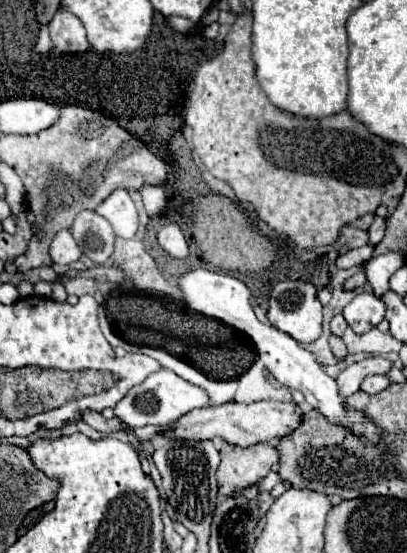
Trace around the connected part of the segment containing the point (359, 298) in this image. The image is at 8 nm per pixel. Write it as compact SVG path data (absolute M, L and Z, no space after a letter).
M360 293L356 295L346 307L344 307L344 319L352 327L354 333L362 335L368 333L372 327L376 327L386 313L386 303L372 293Z

